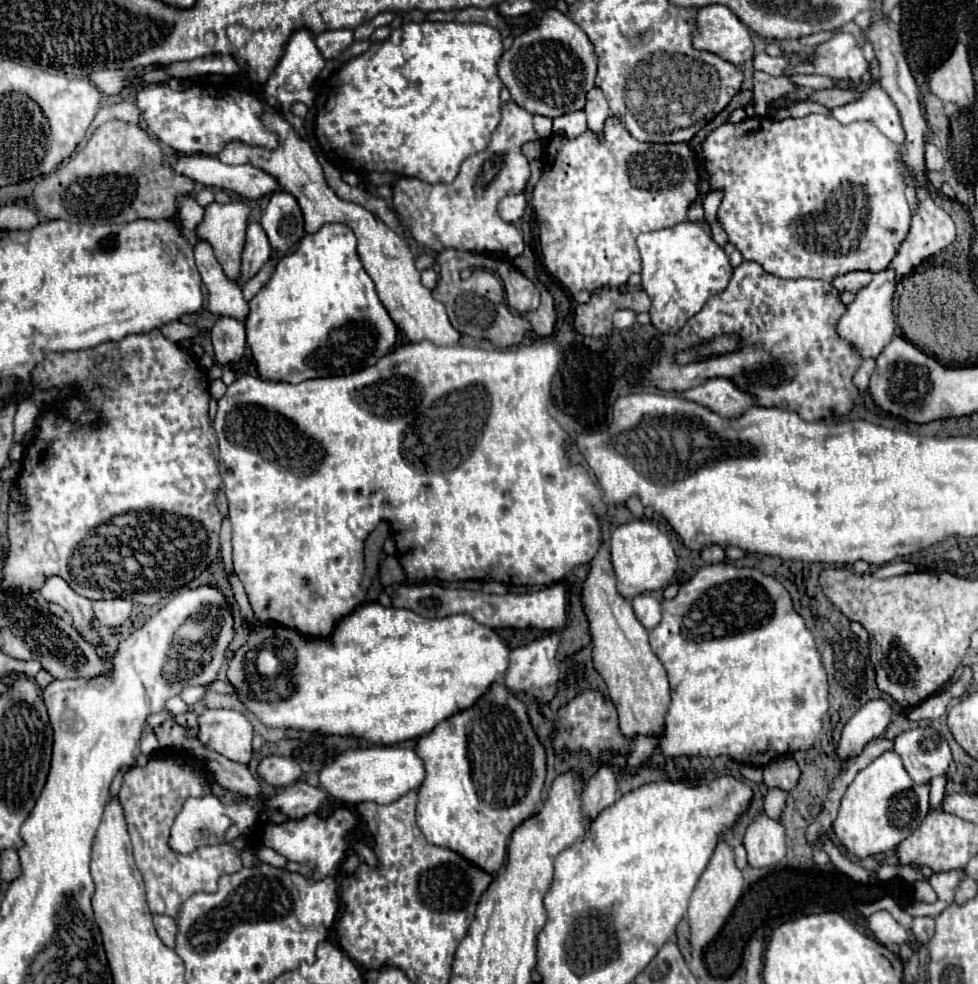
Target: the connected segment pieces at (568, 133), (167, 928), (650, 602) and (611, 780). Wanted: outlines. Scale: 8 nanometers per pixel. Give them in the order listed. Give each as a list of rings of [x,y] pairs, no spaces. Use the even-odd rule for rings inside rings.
[[[582,110],[564,114],[564,116],[552,120],[552,134],[562,134],[568,140],[578,138],[586,130],[588,130],[586,128],[586,114]]]
[[[156,914],[156,916],[154,916],[154,926],[156,926],[156,932],[158,932],[160,940],[162,940],[168,948],[174,948],[174,946],[176,946],[176,920],[170,918],[170,916]]]
[[[640,594],[632,600],[632,608],[636,618],[640,620],[640,624],[648,630],[652,630],[654,626],[658,626],[658,622],[662,620],[660,614],[660,600],[656,600],[652,594]]]
[[[608,760],[590,776],[590,782],[582,794],[584,810],[590,818],[596,818],[606,806],[616,802],[616,766]]]

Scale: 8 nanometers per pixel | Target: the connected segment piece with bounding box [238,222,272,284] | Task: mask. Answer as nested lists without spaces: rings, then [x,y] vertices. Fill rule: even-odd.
[[[252,222],[246,232],[246,248],[242,254],[242,268],[238,282],[244,284],[250,278],[254,278],[256,272],[262,268],[262,264],[270,258],[270,254],[272,254],[272,246],[268,242],[266,232],[258,222]]]

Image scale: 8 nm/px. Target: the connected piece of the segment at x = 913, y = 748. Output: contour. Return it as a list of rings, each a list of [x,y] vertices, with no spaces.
[[[910,728],[894,738],[894,752],[902,758],[906,772],[916,784],[928,784],[934,776],[946,774],[952,762],[950,746],[936,728]]]

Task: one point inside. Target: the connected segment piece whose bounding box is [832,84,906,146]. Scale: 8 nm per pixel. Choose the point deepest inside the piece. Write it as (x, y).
(875, 106)

